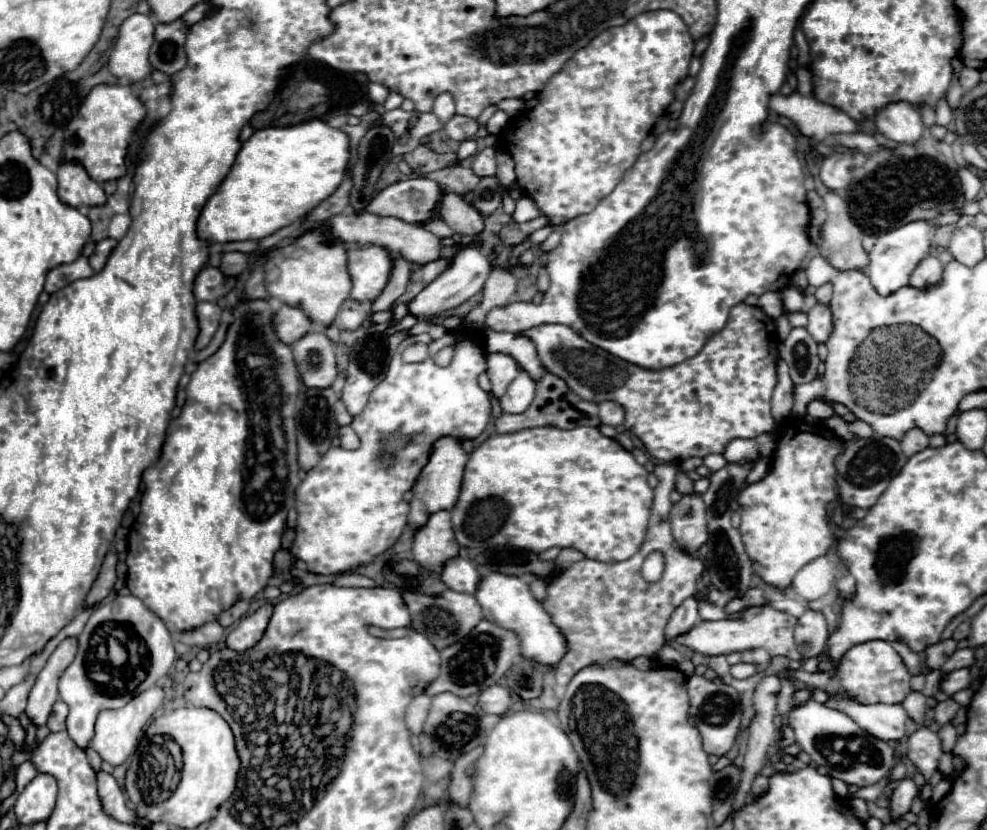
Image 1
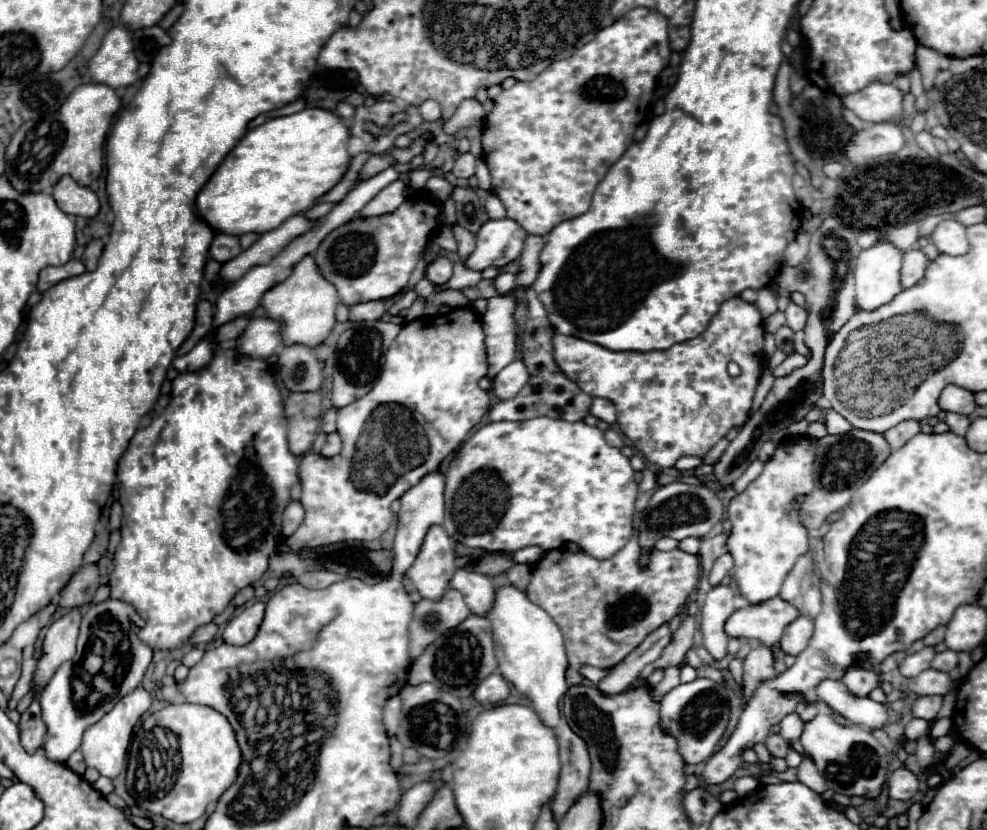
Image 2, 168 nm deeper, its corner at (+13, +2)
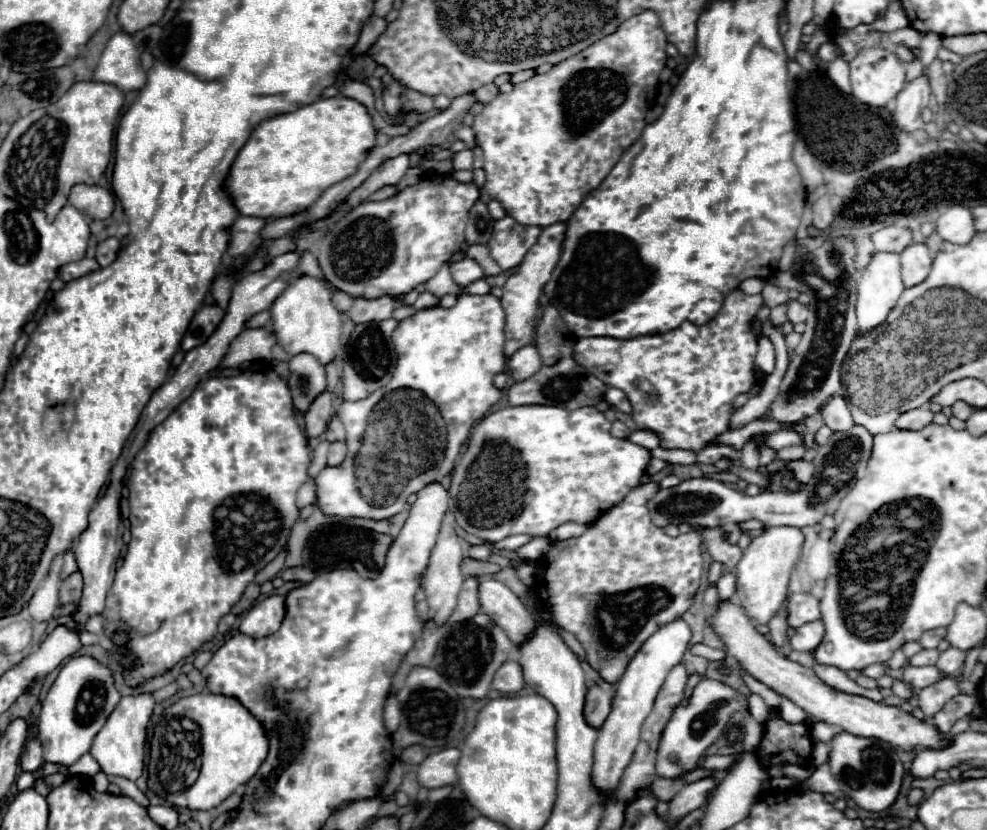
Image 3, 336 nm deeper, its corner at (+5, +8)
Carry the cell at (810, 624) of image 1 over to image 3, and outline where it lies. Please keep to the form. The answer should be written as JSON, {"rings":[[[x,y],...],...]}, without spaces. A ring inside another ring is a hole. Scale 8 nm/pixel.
{"rings":[[[821,620],[803,624],[801,628],[795,628],[791,636],[791,648],[799,652],[813,652],[821,644],[823,634],[825,634],[825,626]]]}

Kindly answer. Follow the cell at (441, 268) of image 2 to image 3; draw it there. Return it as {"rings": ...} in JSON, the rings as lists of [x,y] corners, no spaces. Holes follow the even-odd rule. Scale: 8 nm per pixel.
{"rings":[[[463,258],[461,262],[453,262],[449,268],[451,268],[453,280],[459,286],[469,286],[471,282],[475,282],[479,278],[485,278],[483,268],[475,260],[471,260],[471,258]]]}

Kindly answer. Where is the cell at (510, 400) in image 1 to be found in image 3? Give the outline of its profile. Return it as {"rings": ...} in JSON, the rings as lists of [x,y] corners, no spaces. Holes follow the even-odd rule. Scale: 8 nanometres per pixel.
{"rings":[[[525,346],[519,348],[509,360],[507,360],[507,372],[515,382],[527,380],[529,376],[533,376],[533,372],[537,372],[537,368],[541,368],[541,358],[535,346]]]}

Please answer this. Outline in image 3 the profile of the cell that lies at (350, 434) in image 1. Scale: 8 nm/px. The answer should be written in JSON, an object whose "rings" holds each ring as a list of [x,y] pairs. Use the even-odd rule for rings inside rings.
{"rings":[[[333,442],[329,446],[329,458],[327,458],[327,466],[339,466],[345,460],[347,454],[347,446],[345,442]]]}

